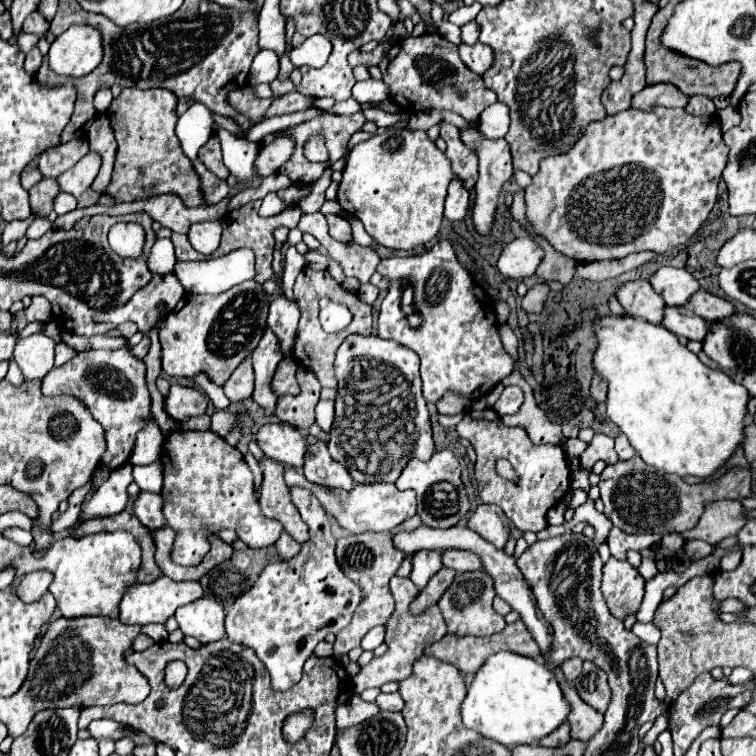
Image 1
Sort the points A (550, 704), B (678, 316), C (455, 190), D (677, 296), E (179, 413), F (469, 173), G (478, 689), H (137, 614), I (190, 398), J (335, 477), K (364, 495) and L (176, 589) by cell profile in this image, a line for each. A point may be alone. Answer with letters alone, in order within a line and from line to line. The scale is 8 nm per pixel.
A G
B
C
D
E I
F
H L
J
K

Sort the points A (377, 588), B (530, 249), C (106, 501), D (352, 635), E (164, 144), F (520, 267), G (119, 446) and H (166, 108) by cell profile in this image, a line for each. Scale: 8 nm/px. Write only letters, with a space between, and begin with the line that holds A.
A D
B F
C
E H
G

